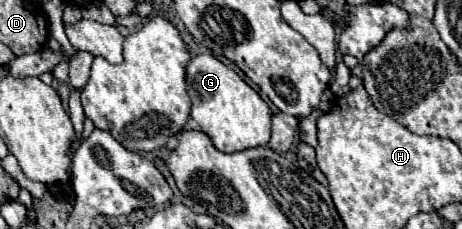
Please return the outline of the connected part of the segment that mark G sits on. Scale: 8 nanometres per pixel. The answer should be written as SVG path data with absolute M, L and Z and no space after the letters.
M211 53L195 55L187 65L187 91L191 95L191 117L207 133L213 145L223 153L243 151L269 143L271 109L231 67L223 65Z

